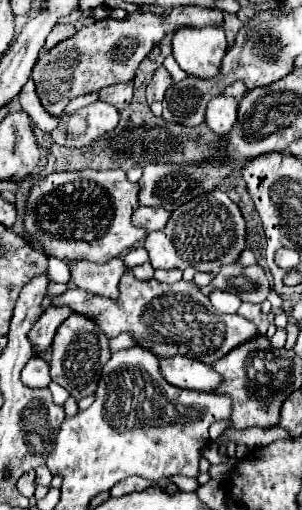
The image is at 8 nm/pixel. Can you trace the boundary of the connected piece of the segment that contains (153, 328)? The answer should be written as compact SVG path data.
M124 274L120 282L118 302L110 302L106 298L98 298L96 294L68 288L60 294L54 304L66 304L74 312L90 314L102 330L106 330L108 338L118 336L122 330L134 332L144 346L148 346L158 358L182 354L204 364L214 364L222 356L226 356L232 348L242 344L244 340L258 334L256 326L238 316L238 314L220 314L192 282L176 282L162 284L158 280L140 282L132 274Z

